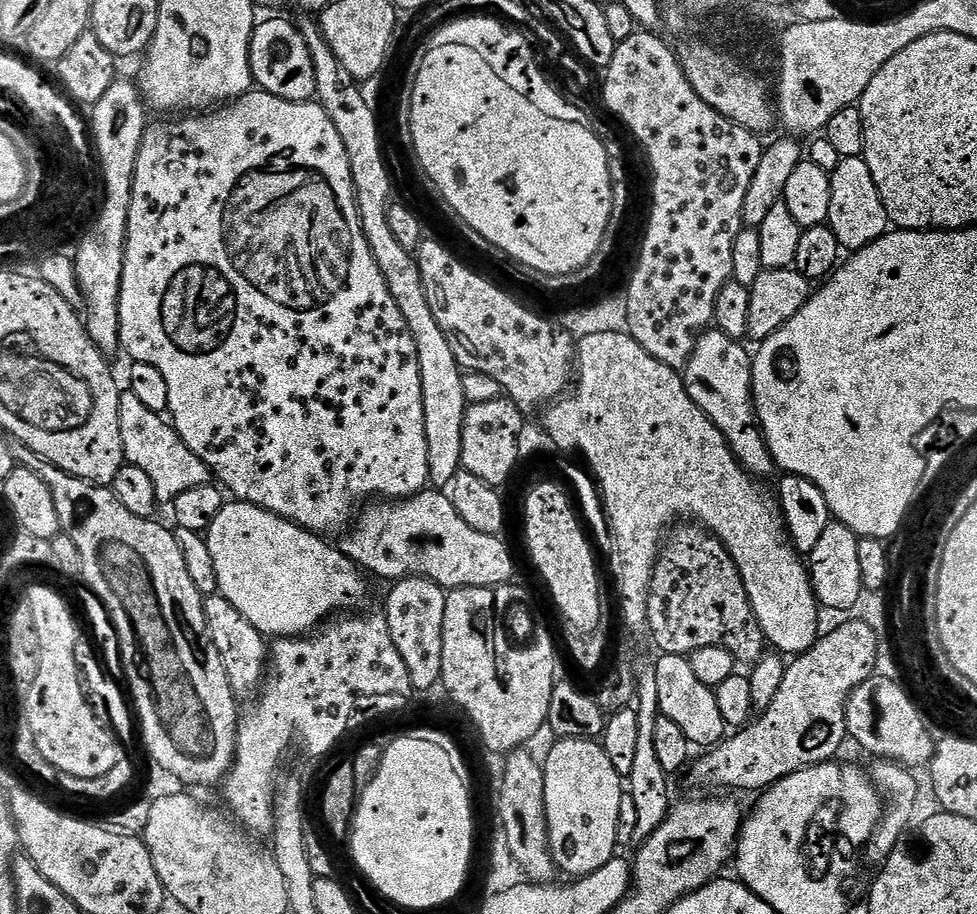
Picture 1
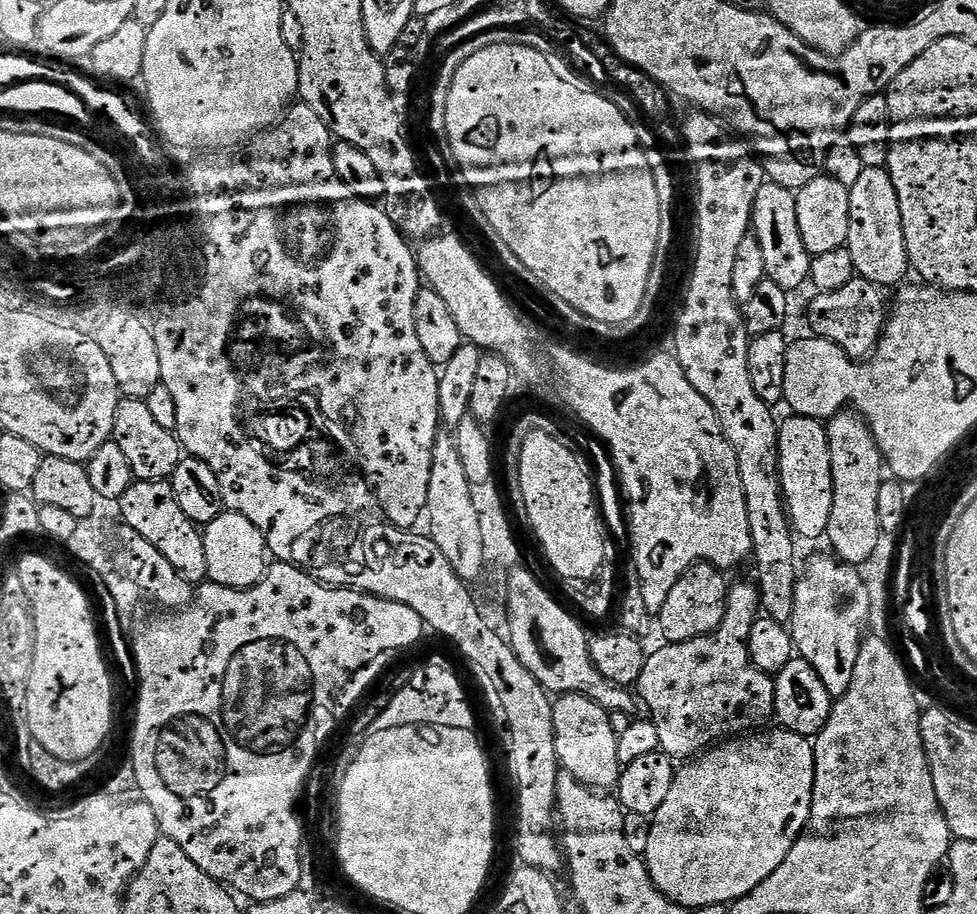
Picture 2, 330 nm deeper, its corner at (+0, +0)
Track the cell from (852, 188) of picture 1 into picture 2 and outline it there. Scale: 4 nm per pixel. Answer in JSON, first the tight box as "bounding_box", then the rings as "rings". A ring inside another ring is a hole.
{"bounding_box":[846,167,910,286],"rings":[[[887,167],[864,168],[848,193],[850,234],[846,247],[850,250],[850,258],[854,258],[857,277],[881,286],[899,285],[899,280],[910,272],[910,265],[902,230],[902,210],[898,206],[898,190],[894,190]]]}

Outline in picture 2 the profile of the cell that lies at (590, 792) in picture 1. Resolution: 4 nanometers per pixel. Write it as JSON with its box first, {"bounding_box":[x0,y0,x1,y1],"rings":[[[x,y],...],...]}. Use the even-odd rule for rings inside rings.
{"bounding_box":[552,694,622,790],"rings":[[[578,694],[561,695],[552,705],[552,713],[561,769],[597,790],[615,789],[620,782],[622,765],[618,758],[620,738],[614,730],[610,713],[598,706],[598,702],[590,702],[590,698]]]}

